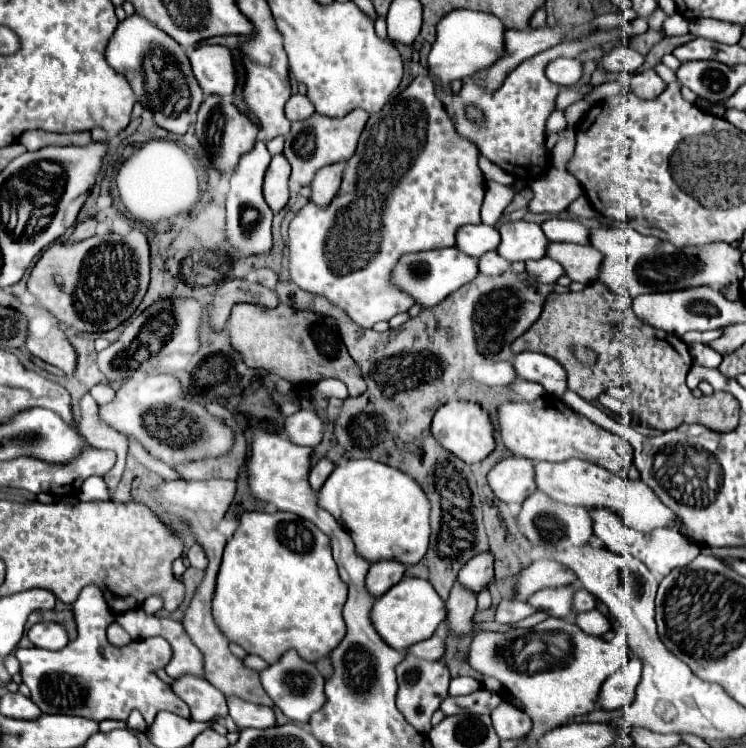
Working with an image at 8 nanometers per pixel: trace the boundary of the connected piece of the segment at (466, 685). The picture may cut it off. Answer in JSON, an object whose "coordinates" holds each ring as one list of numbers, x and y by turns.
{"coordinates":[[453,678,449,684,449,696,461,696,469,694,481,688,481,682,475,678]]}

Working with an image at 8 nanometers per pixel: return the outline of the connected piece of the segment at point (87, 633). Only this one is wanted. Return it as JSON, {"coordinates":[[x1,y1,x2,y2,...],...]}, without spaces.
{"coordinates":[[97,586,81,590,73,604,77,638,63,650,49,652,43,648,17,648,15,656,21,664,21,680,31,690,31,700,45,714,73,714,101,720,127,720,131,710,139,710,147,722,147,732,159,710,189,718,187,704,171,694,169,684,155,676,157,668,165,668,173,658,173,650,165,638,135,640,123,648,109,644,105,630,111,624,111,612]]}

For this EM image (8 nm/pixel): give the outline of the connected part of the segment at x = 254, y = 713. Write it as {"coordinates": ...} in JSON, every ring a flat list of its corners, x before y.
{"coordinates":[[229,698,229,716,239,728,271,728,275,726,275,714,267,706,255,706,239,698]]}

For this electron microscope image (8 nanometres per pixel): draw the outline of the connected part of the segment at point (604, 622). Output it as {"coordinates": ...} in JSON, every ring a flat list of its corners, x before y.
{"coordinates":[[589,610,587,614,579,614,579,616,575,618,575,624,577,624,585,634,593,634,593,636,603,636,603,634,611,628,609,620,607,620,603,614,599,614,597,610]]}

